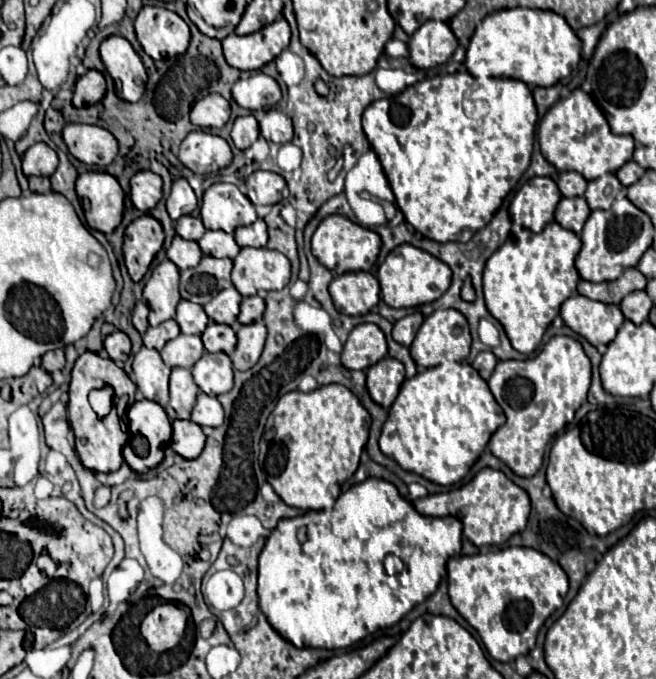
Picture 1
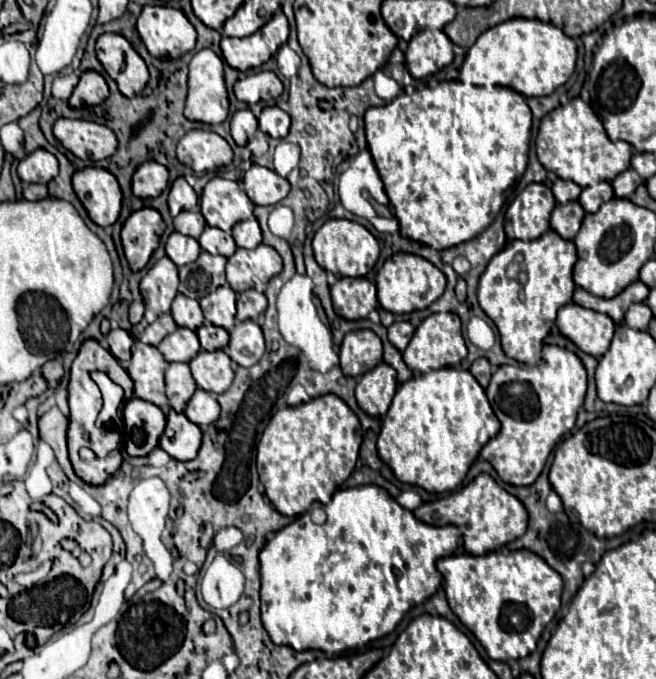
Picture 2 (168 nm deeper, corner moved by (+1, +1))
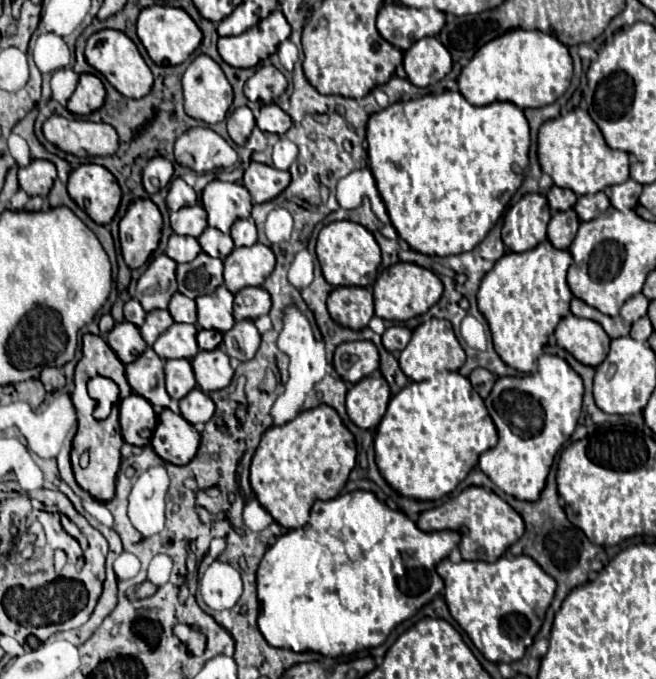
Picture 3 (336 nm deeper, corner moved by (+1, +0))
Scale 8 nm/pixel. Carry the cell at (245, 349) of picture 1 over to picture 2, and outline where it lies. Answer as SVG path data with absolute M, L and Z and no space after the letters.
M241 321L229 331L227 355L241 367L255 365L265 353L261 327L255 321Z

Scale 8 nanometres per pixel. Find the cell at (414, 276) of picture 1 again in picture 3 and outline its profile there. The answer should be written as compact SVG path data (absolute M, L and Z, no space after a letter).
M399 262L389 268L385 268L373 286L373 298L375 298L375 314L383 320L393 322L405 322L413 316L425 314L443 294L441 280L427 268L421 268L411 262Z

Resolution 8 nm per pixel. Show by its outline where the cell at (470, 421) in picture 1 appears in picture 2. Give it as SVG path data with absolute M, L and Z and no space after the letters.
M443 367L437 371L429 371L425 375L413 375L407 383L403 383L397 389L393 403L383 419L381 433L377 437L377 451L379 457L391 467L393 475L401 483L421 487L429 493L443 493L455 489L465 479L481 447L489 439L493 439L497 431L499 431L499 421L477 379L465 369Z

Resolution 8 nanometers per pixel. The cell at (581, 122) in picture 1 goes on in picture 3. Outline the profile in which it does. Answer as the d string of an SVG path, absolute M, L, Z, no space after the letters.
M573 108L565 116L543 122L543 126L539 128L537 154L541 170L553 178L555 186L569 188L577 196L595 194L629 178L629 154L609 148L603 140L599 126L581 108Z

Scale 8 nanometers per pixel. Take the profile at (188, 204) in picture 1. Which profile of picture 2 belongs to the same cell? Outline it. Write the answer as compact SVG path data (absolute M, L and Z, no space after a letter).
M177 177L177 179L173 181L173 185L171 185L167 203L169 203L169 211L171 211L171 215L175 217L175 215L181 213L181 211L197 209L197 205L199 205L199 197L197 197L197 193L193 191L193 187L191 187L183 177Z

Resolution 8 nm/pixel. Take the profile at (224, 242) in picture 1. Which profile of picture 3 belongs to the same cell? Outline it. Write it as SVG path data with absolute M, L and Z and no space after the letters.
M207 228L199 236L199 244L201 244L203 252L207 252L213 258L221 258L221 260L225 260L233 252L233 248L235 248L231 236L219 232L217 228Z

